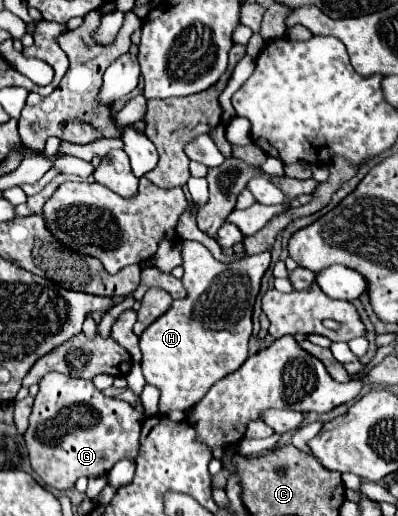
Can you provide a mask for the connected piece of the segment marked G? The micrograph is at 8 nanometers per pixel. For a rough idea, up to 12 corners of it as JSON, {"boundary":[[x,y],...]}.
{"boundary":[[48,373],[24,433],[32,469],[72,489],[140,455],[144,415]]}

